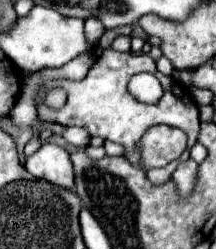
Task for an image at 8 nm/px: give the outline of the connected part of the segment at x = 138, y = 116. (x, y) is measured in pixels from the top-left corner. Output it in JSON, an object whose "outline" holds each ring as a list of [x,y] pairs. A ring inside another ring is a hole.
{"outline":[[[106,48],[104,54],[92,64],[92,68],[88,70],[88,76],[80,82],[72,82],[66,80],[64,84],[60,84],[68,90],[68,102],[62,110],[50,110],[44,106],[44,94],[46,94],[46,86],[42,86],[36,94],[36,108],[40,114],[40,120],[44,122],[58,122],[58,124],[66,124],[66,126],[80,126],[84,128],[92,138],[98,136],[102,140],[110,140],[116,142],[120,146],[124,146],[124,158],[130,160],[132,164],[136,164],[140,160],[140,152],[138,152],[138,140],[142,138],[142,134],[156,124],[170,124],[176,128],[182,128],[188,137],[187,148],[180,156],[182,162],[190,157],[190,149],[194,146],[196,138],[198,138],[198,106],[192,100],[189,91],[179,82],[174,80],[172,76],[164,76],[158,72],[156,62],[148,56],[148,54],[120,54],[112,48]],[[140,72],[150,72],[154,74],[164,88],[164,96],[158,104],[142,104],[138,102],[130,92],[128,92],[128,80],[134,74]]]}

